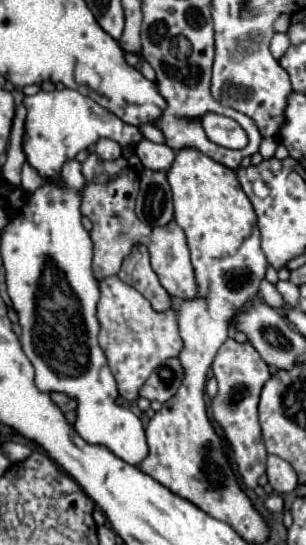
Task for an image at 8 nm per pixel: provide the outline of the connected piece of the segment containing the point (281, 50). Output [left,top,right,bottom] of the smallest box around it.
[270,33,290,59]

